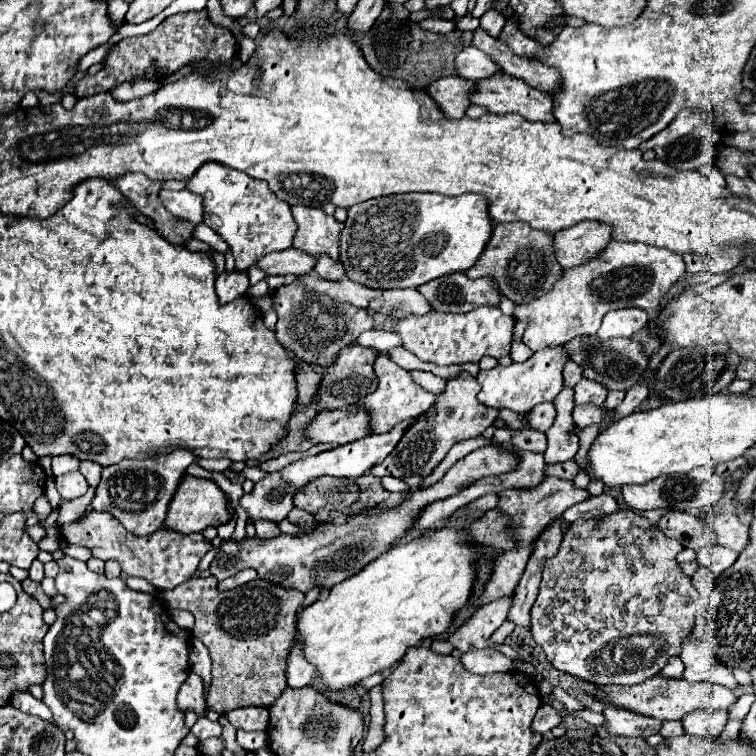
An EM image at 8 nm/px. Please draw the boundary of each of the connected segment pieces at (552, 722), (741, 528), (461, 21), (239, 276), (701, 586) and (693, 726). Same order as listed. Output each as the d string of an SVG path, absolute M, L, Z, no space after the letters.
M543 705L531 723L533 731L537 731L537 733L547 733L557 725L561 725L561 715L551 705Z
M715 515L711 523L713 529L717 531L719 545L735 551L745 549L745 543L749 541L749 521L737 515Z
M466 15L455 19L456 29L461 32L474 31L480 26L478 18Z
M237 269L235 271L223 271L215 281L217 297L221 303L229 303L237 297L243 297L247 287L249 287L247 271L237 271Z
M699 567L691 579L693 579L693 585L699 593L709 593L713 589L713 575L705 567Z
M695 711L689 713L685 719L681 719L685 733L705 737L705 739L717 739L719 733L727 725L727 715L725 711L719 713L707 713L707 711Z

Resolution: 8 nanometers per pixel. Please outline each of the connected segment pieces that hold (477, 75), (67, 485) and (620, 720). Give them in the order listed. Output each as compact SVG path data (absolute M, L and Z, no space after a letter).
M465 47L457 55L457 71L461 77L477 81L477 79L489 79L489 75L501 71L501 67L493 61L491 55L483 53L477 47Z
M79 471L65 473L65 475L55 477L55 487L57 487L61 499L65 499L65 501L77 499L77 497L81 497L81 495L89 489L85 477L83 477Z
M607 707L603 711L605 715L605 729L611 735L625 735L625 737L643 737L647 739L649 735L659 733L661 729L661 719L645 717L639 713L633 713L623 707Z

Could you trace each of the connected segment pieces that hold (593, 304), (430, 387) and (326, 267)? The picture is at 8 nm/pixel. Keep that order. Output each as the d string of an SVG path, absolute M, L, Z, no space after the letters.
M611 241L609 247L585 265L563 271L563 279L555 283L551 293L541 295L535 301L521 303L515 307L517 321L529 321L523 343L533 349L565 345L573 337L595 335L601 319L611 309L639 307L649 313L657 313L661 299L667 295L671 285L685 275L685 261L679 253L669 249L649 247L641 243Z
M413 371L413 379L415 381L419 381L419 385L421 387L425 387L427 391L431 391L431 393L439 393L439 391L443 391L445 389L445 379L441 379L441 377L437 377L437 375L433 375L433 373L423 373L423 371Z
M325 255L317 259L315 271L321 279L329 279L329 281L341 281L345 277L345 269L339 263L335 263L331 257L325 257Z

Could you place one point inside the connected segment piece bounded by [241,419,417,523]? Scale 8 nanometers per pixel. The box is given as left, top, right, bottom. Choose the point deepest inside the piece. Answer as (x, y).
(272, 498)

